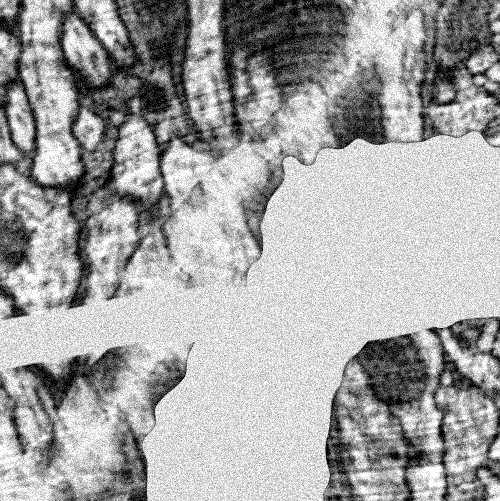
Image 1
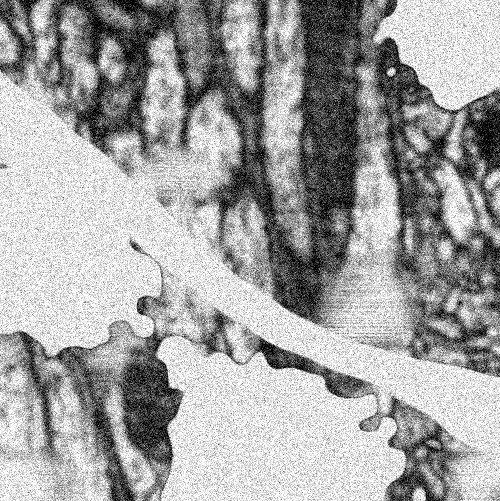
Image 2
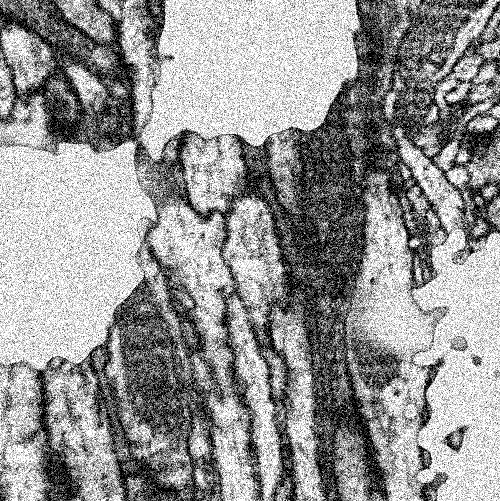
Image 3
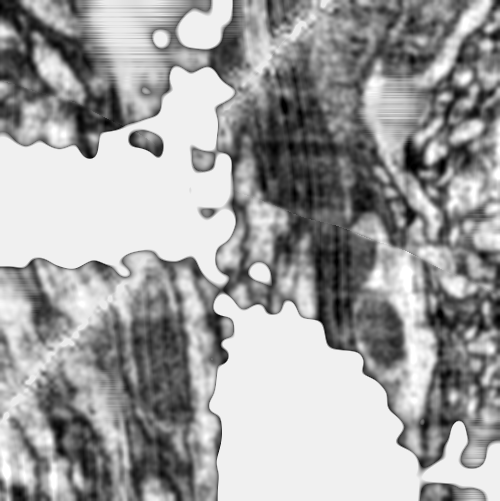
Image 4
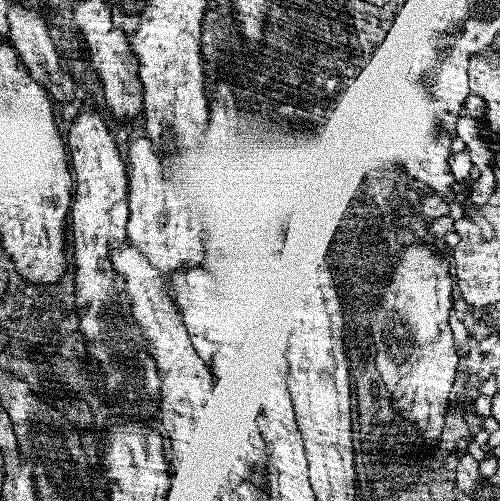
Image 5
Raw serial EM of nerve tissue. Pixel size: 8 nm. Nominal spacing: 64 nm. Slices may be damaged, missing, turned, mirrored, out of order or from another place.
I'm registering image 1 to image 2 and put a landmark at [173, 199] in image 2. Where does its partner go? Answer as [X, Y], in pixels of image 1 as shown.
[151, 221]

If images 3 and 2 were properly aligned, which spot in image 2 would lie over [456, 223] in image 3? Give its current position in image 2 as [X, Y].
[458, 216]

